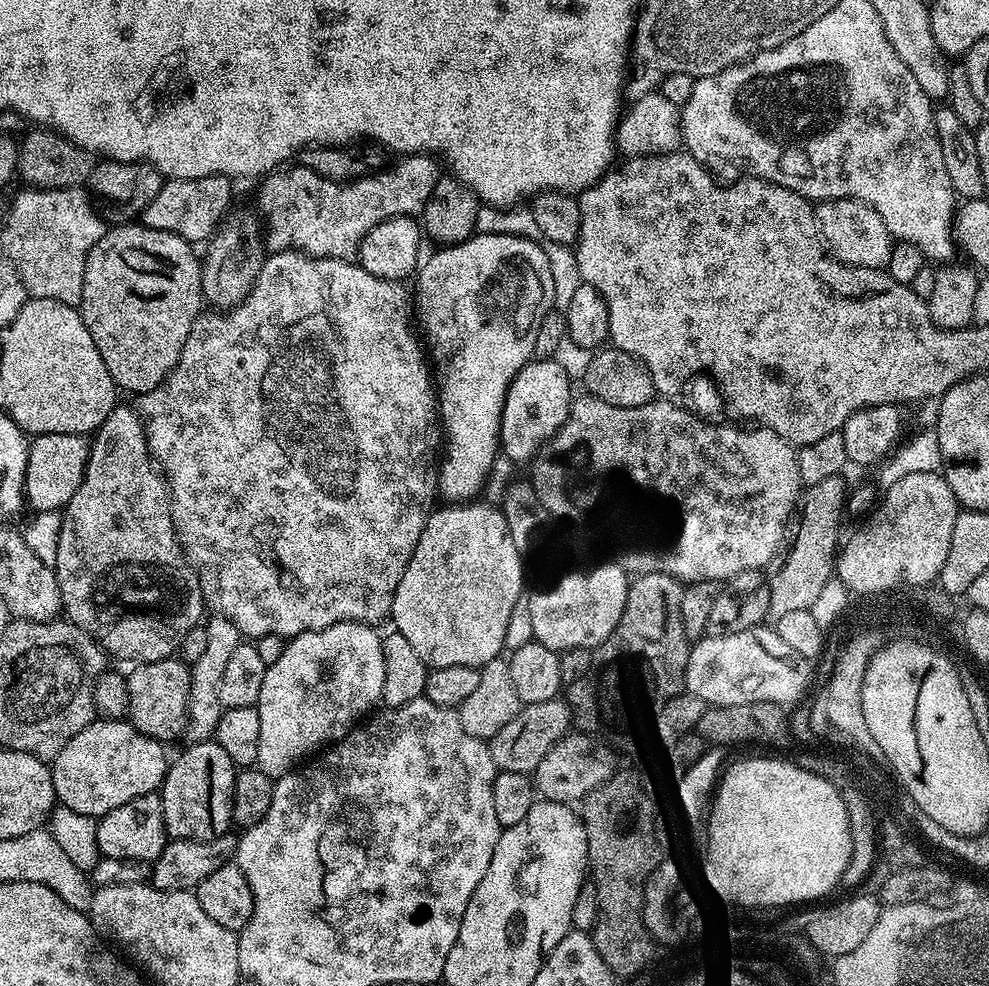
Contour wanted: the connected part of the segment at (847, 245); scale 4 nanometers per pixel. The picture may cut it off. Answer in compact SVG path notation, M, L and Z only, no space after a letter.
M825 200L815 209L815 213L828 251L843 264L855 268L883 269L890 262L893 238L886 230L886 222L878 218L869 204L857 200Z

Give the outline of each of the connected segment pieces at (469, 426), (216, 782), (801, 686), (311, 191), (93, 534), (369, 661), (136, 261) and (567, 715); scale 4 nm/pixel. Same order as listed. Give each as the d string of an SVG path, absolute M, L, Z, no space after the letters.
M481 232L463 244L450 244L436 251L440 252L429 260L427 257L415 273L414 316L420 319L419 331L434 369L438 416L446 437L446 451L438 464L438 492L448 502L472 502L488 483L491 464L498 455L502 406L510 382L535 357L539 327L553 311L554 278L543 247L521 236Z
M215 739L192 742L187 746L189 748L177 760L175 757L169 763L164 783L158 789L164 815L164 830L173 840L215 840L217 836L225 835L232 824L232 786L237 769L226 750L222 750Z
M753 626L735 631L725 636L705 635L697 643L701 644L691 649L686 672L696 683L695 695L721 708L743 704L792 706L795 700L802 699L812 680L809 657L798 654L775 627Z
M408 154L397 160L400 160L397 164L396 161L389 163L387 168L381 168L370 176L352 180L348 184L330 182L314 174L314 170L299 166L288 166L263 177L259 181L260 193L256 196L256 204L268 227L269 249L272 252L295 250L305 252L307 256L355 261L360 254L362 238L366 238L374 226L399 216L419 217L430 194L434 194L434 186L440 181L441 165L432 154Z
M117 406L113 408L112 413L106 418L106 422L102 422L102 426L96 429L91 437L84 477L78 490L74 490L74 498L70 498L70 502L64 507L60 517L60 537L58 538L58 554L56 555L54 571L60 591L63 615L73 624L77 624L83 632L87 632L109 657L117 656L120 660L132 660L133 665L169 659L179 649L182 638L186 638L188 631L197 627L205 615L204 595L200 589L196 571L192 569L190 562L184 557L180 539L176 536L176 527L172 521L172 502L168 495L167 483L148 450L144 423L135 407Z
M347 620L317 632L303 632L285 643L282 658L268 665L262 678L262 694L255 707L258 710L258 722L264 724L264 731L258 734L258 758L255 762L255 767L262 774L273 778L286 775L309 754L347 736L361 717L371 713L381 703L382 678L386 678L386 668L382 658L384 641L381 633L376 631L373 625Z
M129 222L109 227L104 236L90 250L86 258L86 270L82 282L82 298L78 305L80 317L86 322L86 330L90 330L90 338L94 338L94 346L98 346L98 354L102 354L102 362L106 362L106 370L110 370L110 378L116 383L117 389L135 394L143 394L154 390L174 370L182 350L186 346L186 338L194 326L196 317L202 312L202 297L200 295L201 257L196 256L197 249L187 240L178 238L178 234L170 234L166 230L147 228L143 222Z
M563 699L523 705L520 713L487 741L494 766L501 772L535 773L538 762L561 738L569 735L573 724L572 713Z

